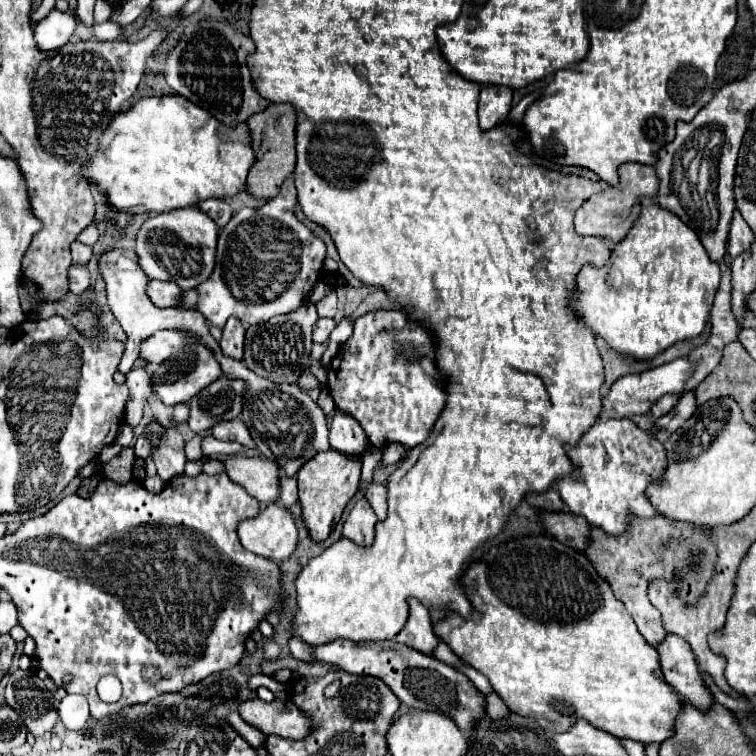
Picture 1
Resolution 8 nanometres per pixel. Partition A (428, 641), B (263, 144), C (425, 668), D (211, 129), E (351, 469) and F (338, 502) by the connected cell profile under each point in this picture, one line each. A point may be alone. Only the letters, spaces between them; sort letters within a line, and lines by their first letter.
A
B
C
D
E F

